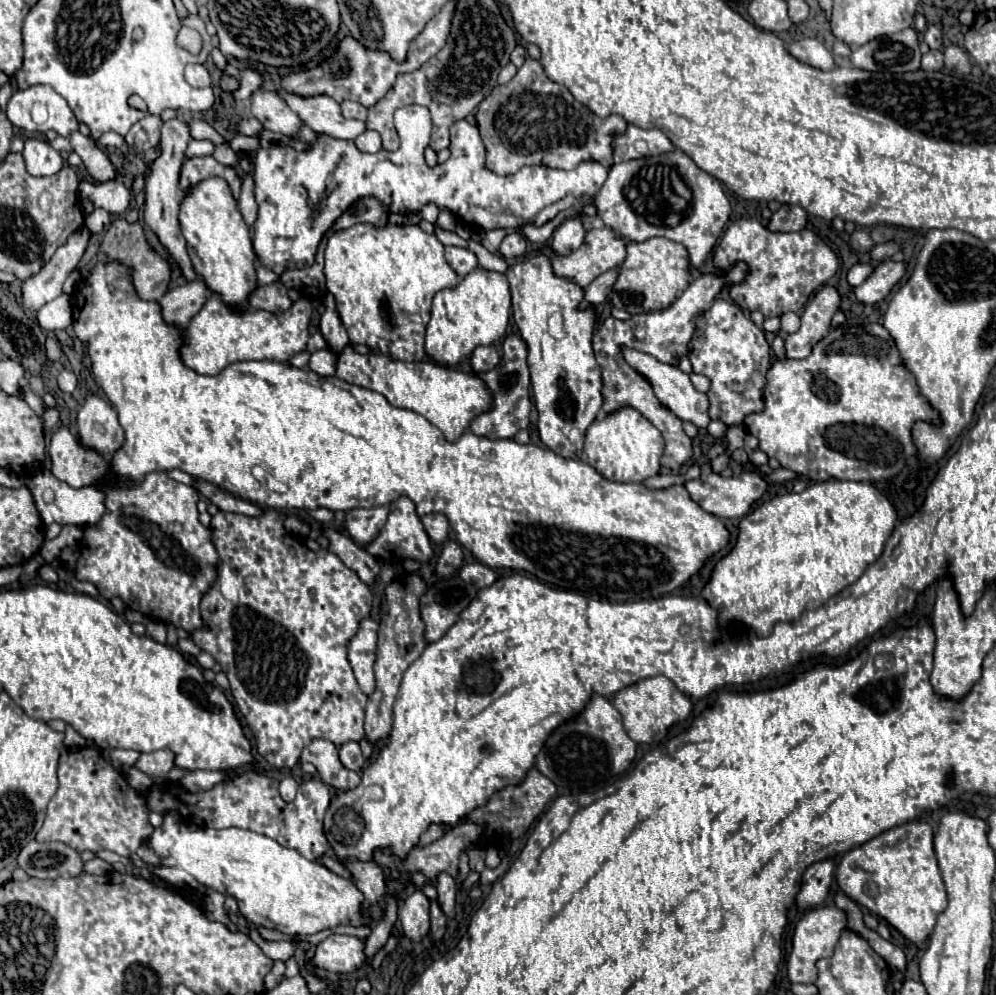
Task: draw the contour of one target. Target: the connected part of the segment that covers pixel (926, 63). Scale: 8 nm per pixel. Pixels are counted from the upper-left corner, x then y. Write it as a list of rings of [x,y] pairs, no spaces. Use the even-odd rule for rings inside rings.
[[[929,51],[921,59],[923,71],[939,71],[943,67],[943,53],[941,51]]]

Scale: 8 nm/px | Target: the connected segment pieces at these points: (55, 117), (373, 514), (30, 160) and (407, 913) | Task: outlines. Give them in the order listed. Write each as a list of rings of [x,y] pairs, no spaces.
[[[33,85],[25,91],[21,91],[21,89],[15,91],[15,95],[7,103],[7,119],[15,127],[19,127],[27,133],[41,133],[41,135],[47,133],[49,129],[53,129],[61,137],[67,137],[79,129],[79,121],[75,119],[71,107],[67,107],[67,101],[55,89],[51,89],[47,85]]]
[[[385,505],[371,507],[371,509],[357,507],[357,509],[347,511],[347,517],[345,517],[345,525],[347,525],[351,539],[361,543],[363,547],[375,539],[375,535],[381,531],[385,521],[387,521],[387,507]]]
[[[39,139],[25,141],[23,159],[25,159],[27,171],[35,177],[55,175],[63,167],[61,155],[47,141],[39,141]]]
[[[415,891],[401,903],[399,919],[405,937],[419,941],[429,931],[429,899],[421,891]]]

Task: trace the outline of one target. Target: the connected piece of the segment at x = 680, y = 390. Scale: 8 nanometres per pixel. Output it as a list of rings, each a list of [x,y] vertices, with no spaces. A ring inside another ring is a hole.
[[[623,349],[623,355],[625,355],[625,361],[627,361],[633,369],[637,369],[641,375],[647,377],[647,381],[649,381],[649,383],[653,385],[653,389],[655,389],[657,399],[659,399],[665,407],[669,407],[679,419],[689,421],[689,423],[697,425],[699,429],[707,429],[707,425],[709,425],[709,421],[711,421],[711,419],[709,419],[709,399],[707,399],[707,393],[701,393],[701,391],[697,391],[697,389],[693,387],[689,375],[685,375],[685,373],[683,373],[679,367],[675,367],[675,365],[665,365],[665,363],[657,361],[655,357],[645,355],[645,353],[639,353],[639,351],[633,351],[633,349]]]

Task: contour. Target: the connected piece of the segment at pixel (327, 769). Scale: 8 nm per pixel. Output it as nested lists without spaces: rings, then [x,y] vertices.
[[[313,739],[301,753],[301,761],[309,761],[317,767],[325,785],[347,791],[361,783],[355,771],[349,771],[339,763],[339,749],[327,739]]]

